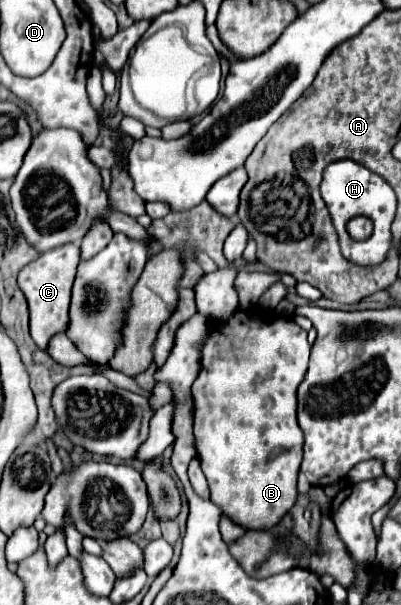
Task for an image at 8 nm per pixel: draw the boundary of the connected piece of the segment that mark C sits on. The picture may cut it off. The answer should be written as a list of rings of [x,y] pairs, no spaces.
[[[66,243],[62,247],[42,253],[36,261],[28,263],[18,273],[18,287],[22,289],[30,309],[30,335],[38,343],[38,347],[46,349],[48,339],[66,329],[70,291],[72,291],[78,261],[80,261],[80,247],[76,243]]]

